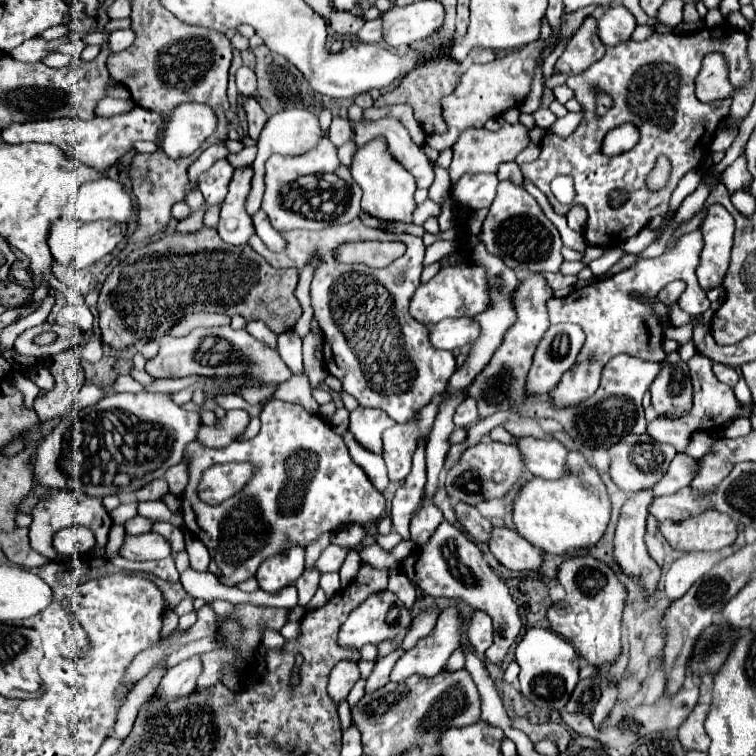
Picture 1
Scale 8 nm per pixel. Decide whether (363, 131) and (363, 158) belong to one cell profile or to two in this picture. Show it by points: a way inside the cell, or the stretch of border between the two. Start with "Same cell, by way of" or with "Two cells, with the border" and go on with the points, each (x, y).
Two cells, with the border (356, 145), (363, 145), (377, 136), (384, 136), (387, 139), (387, 146), (391, 154), (405, 167), (407, 172), (410, 172), (415, 177), (417, 189)

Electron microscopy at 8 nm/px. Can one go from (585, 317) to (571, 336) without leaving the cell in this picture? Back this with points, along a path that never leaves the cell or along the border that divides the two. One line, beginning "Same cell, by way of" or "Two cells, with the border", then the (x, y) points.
Two cells, with the border (548, 395), (555, 386), (559, 385), (563, 374), (576, 364), (586, 338), (583, 329), (579, 325), (573, 323), (550, 325)

